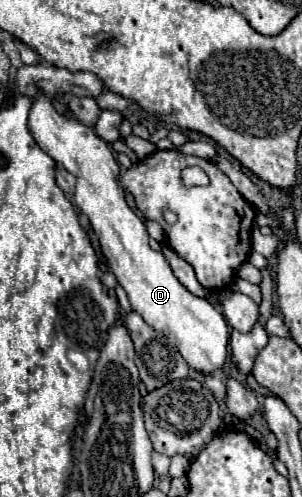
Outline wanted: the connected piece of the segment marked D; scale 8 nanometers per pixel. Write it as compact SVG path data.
M39 94L33 100L31 118L29 118L29 132L31 132L31 136L35 138L35 142L39 144L39 148L43 152L47 152L67 172L77 176L77 190L75 190L73 202L79 208L79 212L83 212L89 218L91 228L93 228L95 236L99 238L101 252L107 258L109 268L115 274L117 282L127 292L131 308L137 314L141 314L141 318L149 326L153 326L157 332L163 332L165 336L169 336L175 342L177 350L183 354L183 358L187 360L187 364L191 368L201 370L201 372L215 372L215 370L223 368L225 358L227 358L227 344L229 344L229 326L227 326L225 318L213 308L211 302L207 302L205 298L199 298L199 296L193 296L191 292L187 292L187 288L183 288L183 284L173 276L173 272L171 272L167 260L163 258L163 254L155 252L149 246L149 234L145 230L143 220L139 220L139 216L125 202L125 192L123 192L123 188L119 184L119 164L117 164L115 156L111 154L107 142L99 140L95 130L91 126L79 122L75 116L59 114L55 110L51 98L47 98L45 94Z

